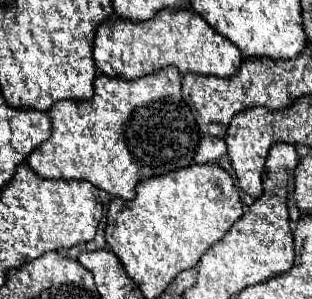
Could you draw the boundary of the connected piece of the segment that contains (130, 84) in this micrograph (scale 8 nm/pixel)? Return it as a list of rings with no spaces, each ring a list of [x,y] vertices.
[[[165,66],[159,72],[141,76],[137,80],[97,74],[91,100],[59,100],[49,108],[49,118],[53,124],[51,136],[27,156],[27,164],[41,178],[87,180],[99,190],[105,190],[111,196],[119,196],[123,200],[135,198],[135,186],[141,180],[139,172],[143,172],[143,178],[151,178],[195,164],[193,158],[201,142],[195,116],[181,98],[181,74],[175,66]]]

